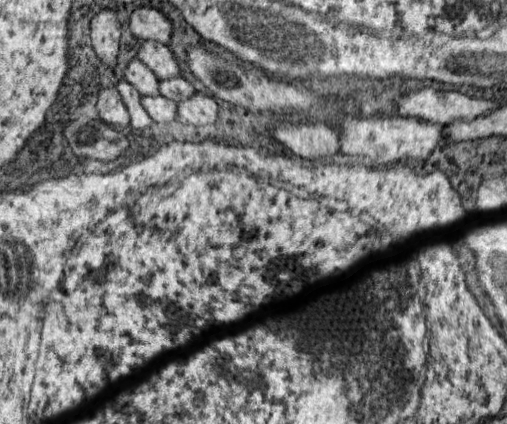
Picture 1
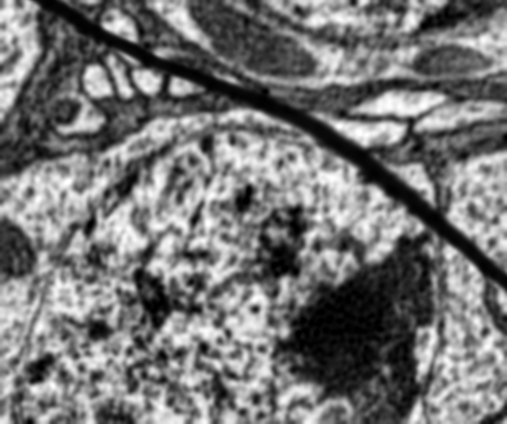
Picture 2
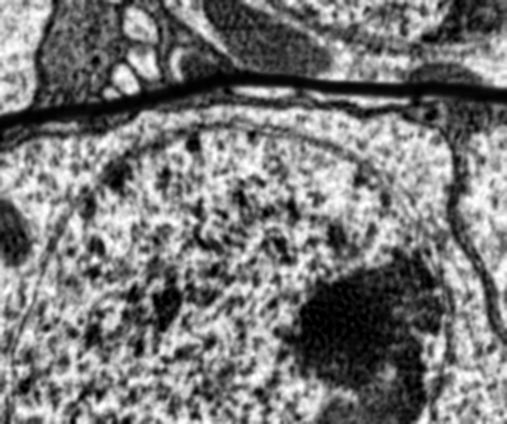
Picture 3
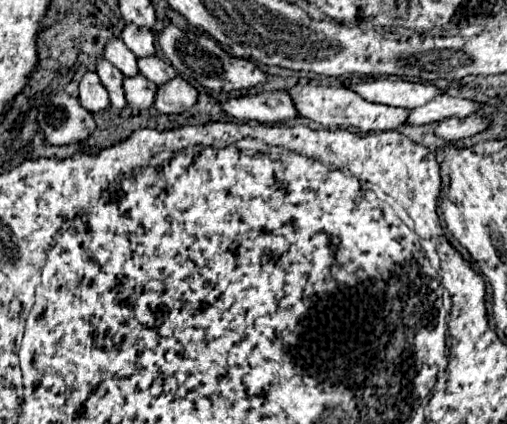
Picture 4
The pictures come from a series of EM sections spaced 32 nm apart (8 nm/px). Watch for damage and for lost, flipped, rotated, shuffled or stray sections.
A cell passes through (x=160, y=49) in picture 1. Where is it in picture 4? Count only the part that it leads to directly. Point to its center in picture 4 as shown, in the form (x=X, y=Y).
(x=141, y=41)

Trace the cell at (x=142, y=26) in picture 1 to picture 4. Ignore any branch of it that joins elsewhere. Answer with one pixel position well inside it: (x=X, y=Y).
(x=136, y=9)

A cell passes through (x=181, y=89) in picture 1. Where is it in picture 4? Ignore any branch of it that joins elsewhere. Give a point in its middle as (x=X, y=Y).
(x=154, y=69)

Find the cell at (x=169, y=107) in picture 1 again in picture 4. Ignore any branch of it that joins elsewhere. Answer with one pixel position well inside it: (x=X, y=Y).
(x=140, y=93)

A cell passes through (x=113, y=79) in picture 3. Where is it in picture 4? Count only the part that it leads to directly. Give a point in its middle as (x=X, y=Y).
(x=116, y=52)

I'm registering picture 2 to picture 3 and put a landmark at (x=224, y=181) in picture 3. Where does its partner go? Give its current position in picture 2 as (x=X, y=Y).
(x=231, y=183)

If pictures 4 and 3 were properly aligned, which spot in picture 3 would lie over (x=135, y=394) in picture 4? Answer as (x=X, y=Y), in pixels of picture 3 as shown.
(x=132, y=397)

